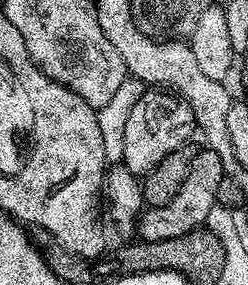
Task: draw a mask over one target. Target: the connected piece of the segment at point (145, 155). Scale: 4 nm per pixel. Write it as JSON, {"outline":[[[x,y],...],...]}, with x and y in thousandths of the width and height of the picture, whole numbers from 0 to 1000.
{"outline":[[[597,316],[544,361],[508,432],[496,586],[520,589],[556,625],[577,625],[702,526],[778,488],[790,418],[738,337],[673,316]]]}

